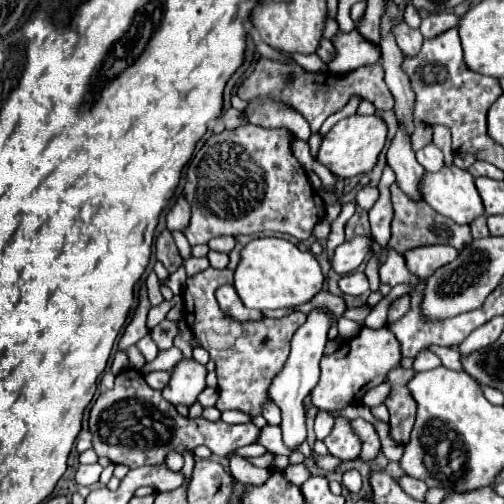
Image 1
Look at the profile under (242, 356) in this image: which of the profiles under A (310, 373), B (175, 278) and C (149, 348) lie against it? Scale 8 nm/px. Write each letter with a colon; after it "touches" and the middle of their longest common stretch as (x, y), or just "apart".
A: touches (286, 360)
B: touches (184, 287)
C: apart

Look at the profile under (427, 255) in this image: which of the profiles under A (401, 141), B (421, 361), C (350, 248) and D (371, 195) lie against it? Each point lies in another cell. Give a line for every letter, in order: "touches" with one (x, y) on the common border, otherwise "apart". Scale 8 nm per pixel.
A: apart
B: apart
C: apart
D: apart

